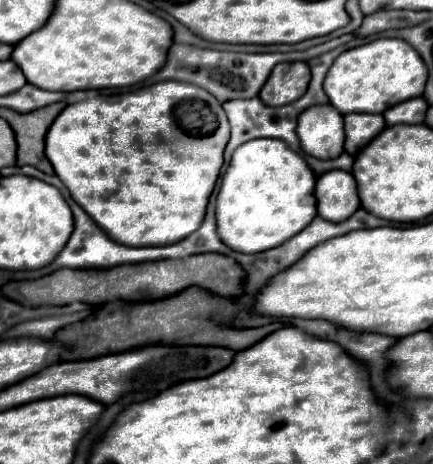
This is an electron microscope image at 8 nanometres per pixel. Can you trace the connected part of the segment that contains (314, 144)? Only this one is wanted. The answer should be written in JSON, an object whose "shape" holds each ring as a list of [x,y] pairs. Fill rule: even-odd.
{"shape":[[[331,104],[311,106],[301,112],[295,132],[309,156],[333,160],[343,154],[343,116]]]}

